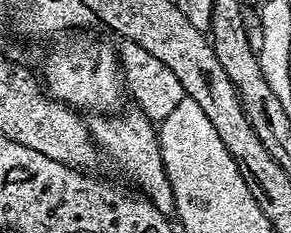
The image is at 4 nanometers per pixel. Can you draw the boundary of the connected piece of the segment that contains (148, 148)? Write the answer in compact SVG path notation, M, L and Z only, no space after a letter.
M140 111L127 113L124 117L119 116L120 115L99 115L90 122L89 128L91 130L91 136L94 137L96 145L99 146L100 150L102 150L106 156L108 153L133 180L139 183L141 188L147 189L146 196L157 207L157 211L168 215L174 214L175 196L173 195L173 187L167 178L167 173L163 170L163 160L159 154L159 139L156 126L150 118Z

